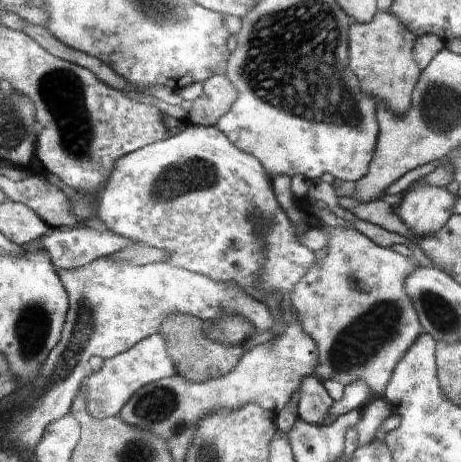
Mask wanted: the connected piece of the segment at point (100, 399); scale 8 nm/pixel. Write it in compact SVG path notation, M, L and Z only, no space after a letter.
M159 333L136 344L131 350L106 358L104 365L85 379L84 386L88 394L89 412L98 419L108 419L122 414L124 406L128 405L131 397L148 384L163 381L179 374L179 367L172 357L168 346L168 336Z

